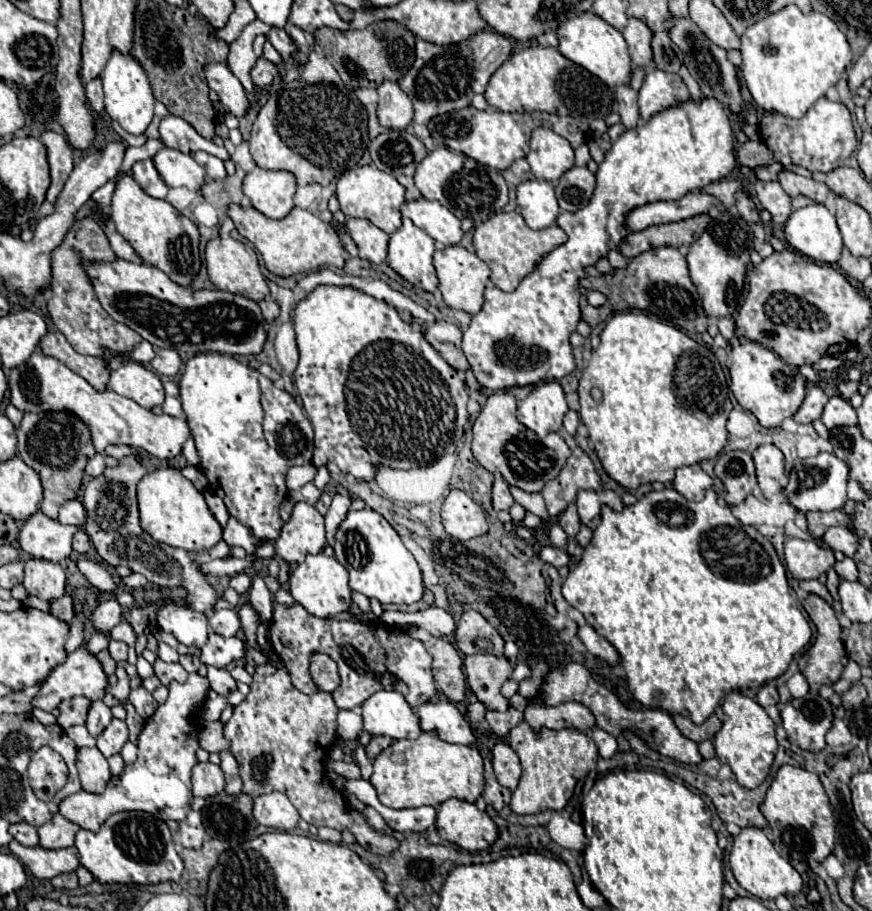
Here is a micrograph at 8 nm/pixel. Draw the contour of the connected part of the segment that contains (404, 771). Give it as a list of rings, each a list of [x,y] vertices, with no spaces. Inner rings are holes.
[[[421,733],[415,741],[397,741],[379,753],[379,757],[373,761],[371,783],[377,789],[379,801],[387,807],[439,807],[451,797],[475,803],[485,791],[483,773],[483,757],[477,747],[443,743],[433,733]]]

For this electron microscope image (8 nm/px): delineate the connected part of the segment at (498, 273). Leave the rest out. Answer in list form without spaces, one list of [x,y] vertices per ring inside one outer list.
[[[501,211],[501,213],[495,213],[491,215],[485,223],[481,223],[477,229],[475,229],[475,235],[473,235],[473,247],[475,247],[475,253],[479,259],[483,259],[489,267],[491,267],[491,281],[501,289],[501,291],[513,291],[527,273],[533,271],[533,267],[537,265],[537,261],[553,251],[557,245],[565,243],[567,241],[567,235],[561,227],[557,225],[551,225],[547,229],[541,229],[541,231],[535,231],[535,229],[529,229],[525,225],[525,219],[521,213],[517,211]]]

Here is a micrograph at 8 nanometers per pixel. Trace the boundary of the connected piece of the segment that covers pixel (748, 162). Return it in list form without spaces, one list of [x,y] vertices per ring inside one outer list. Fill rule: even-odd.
[[[747,141],[745,145],[741,145],[737,149],[737,159],[741,165],[745,165],[749,169],[773,163],[771,149],[767,149],[767,145],[763,145],[763,141]]]

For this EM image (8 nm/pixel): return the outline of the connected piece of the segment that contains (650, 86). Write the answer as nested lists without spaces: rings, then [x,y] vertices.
[[[661,69],[647,71],[639,89],[639,115],[643,121],[659,113],[659,109],[679,105],[679,101],[691,101],[689,89],[679,75]]]

